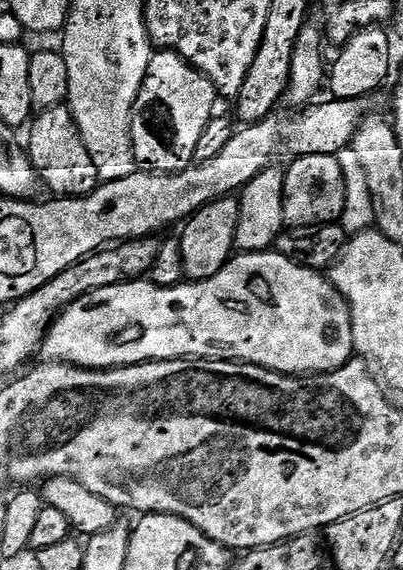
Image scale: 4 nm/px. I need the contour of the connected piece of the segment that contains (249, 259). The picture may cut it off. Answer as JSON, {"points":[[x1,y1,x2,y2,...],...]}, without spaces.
{"points":[[262,251,259,253,238,252,230,256,222,269,202,281,189,281,180,285,154,285,152,280,138,279,136,281,123,281,119,285,108,285,99,291,91,291,77,301,66,305,49,327,45,335,45,342,41,344,40,356,46,362,75,365,78,369,120,369,126,365,142,365,144,361,180,361,182,359,200,359,203,361,243,361,251,365,258,365,276,373,288,373,294,377,330,373,343,367,354,356,353,328,349,305,345,296,338,291,329,280,318,270,305,269,299,263,279,255,276,251]]}

